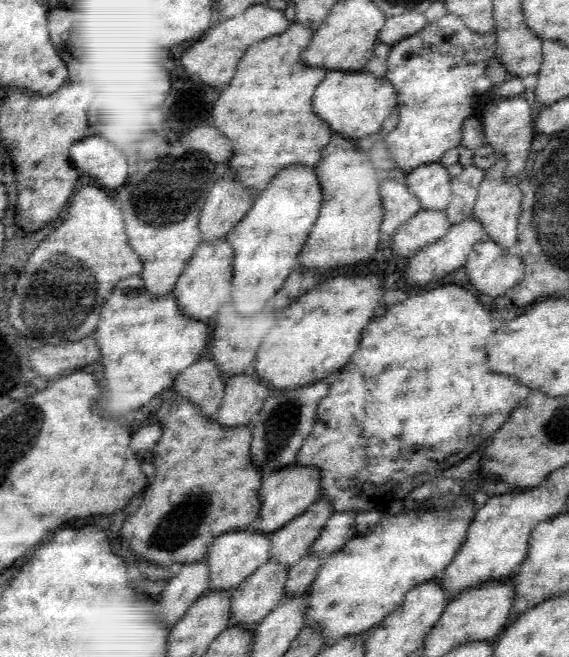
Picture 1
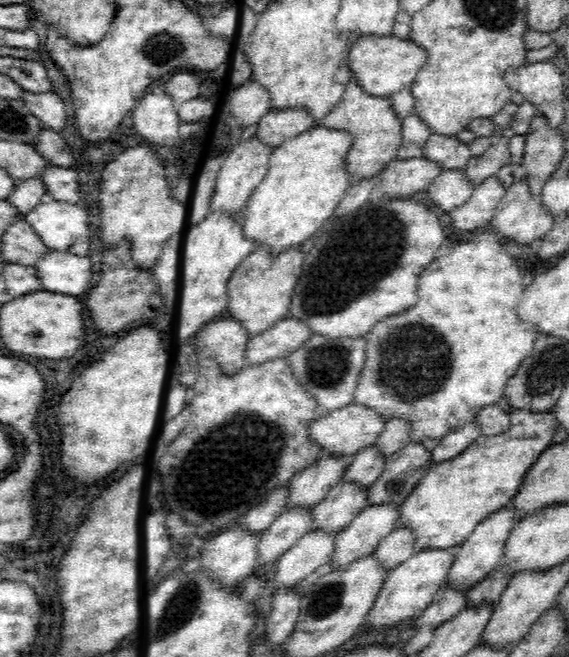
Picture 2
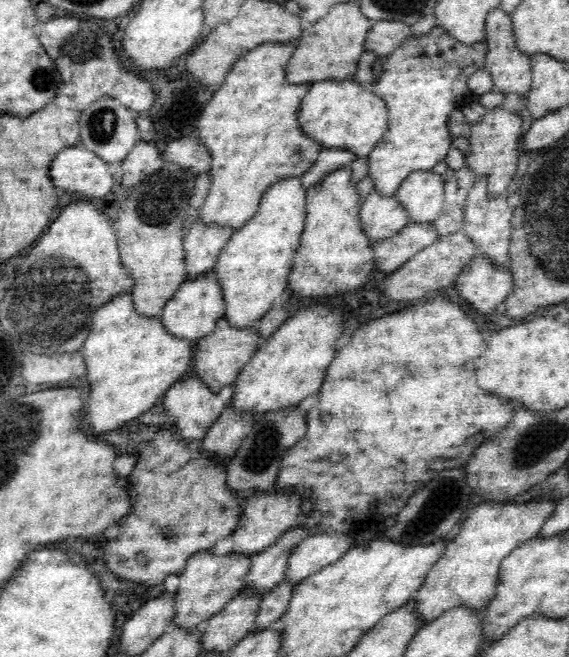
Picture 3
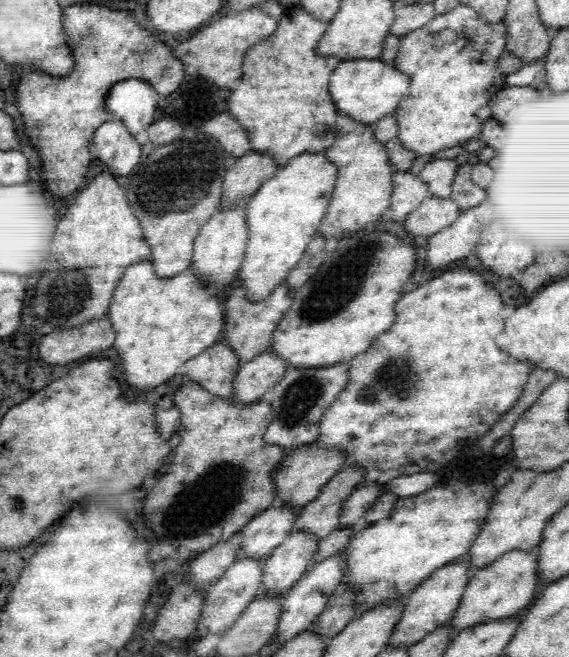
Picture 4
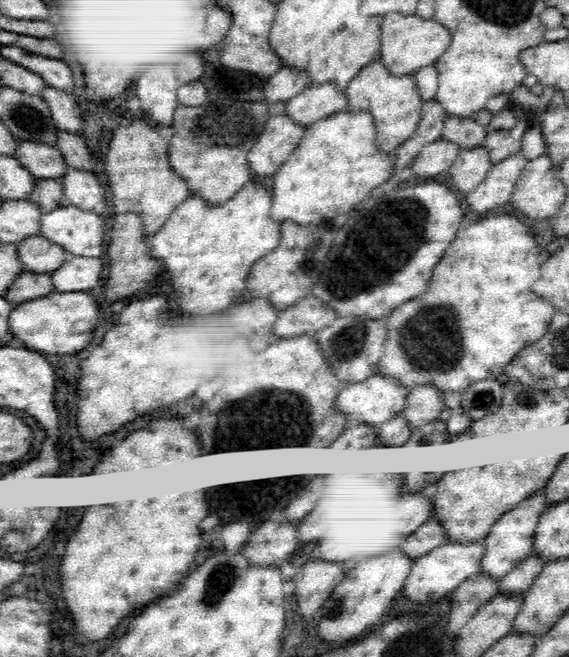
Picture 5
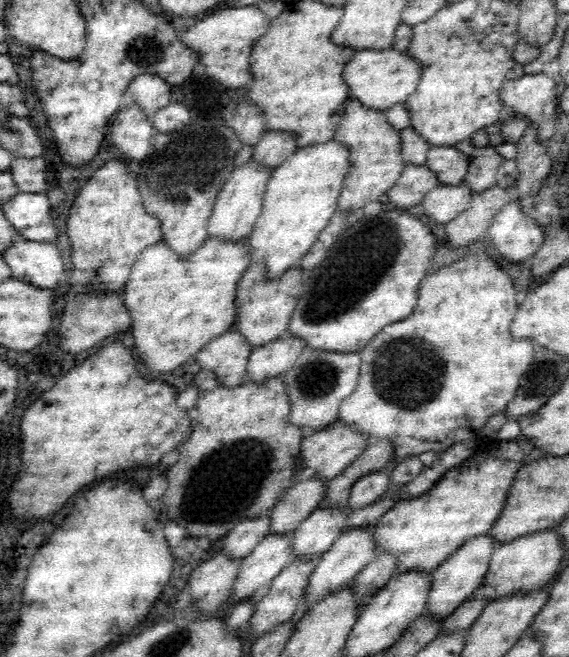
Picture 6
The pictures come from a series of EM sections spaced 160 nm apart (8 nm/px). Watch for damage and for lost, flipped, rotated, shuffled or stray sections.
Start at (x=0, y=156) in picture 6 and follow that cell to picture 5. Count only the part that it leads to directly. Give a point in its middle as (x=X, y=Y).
(x=44, y=163)

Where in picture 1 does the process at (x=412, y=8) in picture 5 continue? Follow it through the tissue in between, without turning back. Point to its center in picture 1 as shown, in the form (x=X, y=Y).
(x=345, y=41)

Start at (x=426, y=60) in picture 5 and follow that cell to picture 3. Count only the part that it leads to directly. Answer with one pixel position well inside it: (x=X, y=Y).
(x=339, y=114)

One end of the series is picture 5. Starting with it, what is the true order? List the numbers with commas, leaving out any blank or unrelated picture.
5, 2, 6, 4, 1, 3

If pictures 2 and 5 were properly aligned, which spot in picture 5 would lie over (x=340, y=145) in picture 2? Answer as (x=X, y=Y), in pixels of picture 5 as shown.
(x=352, y=140)

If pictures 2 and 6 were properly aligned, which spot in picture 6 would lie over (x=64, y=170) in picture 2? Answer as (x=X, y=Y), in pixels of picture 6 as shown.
(x=56, y=169)

